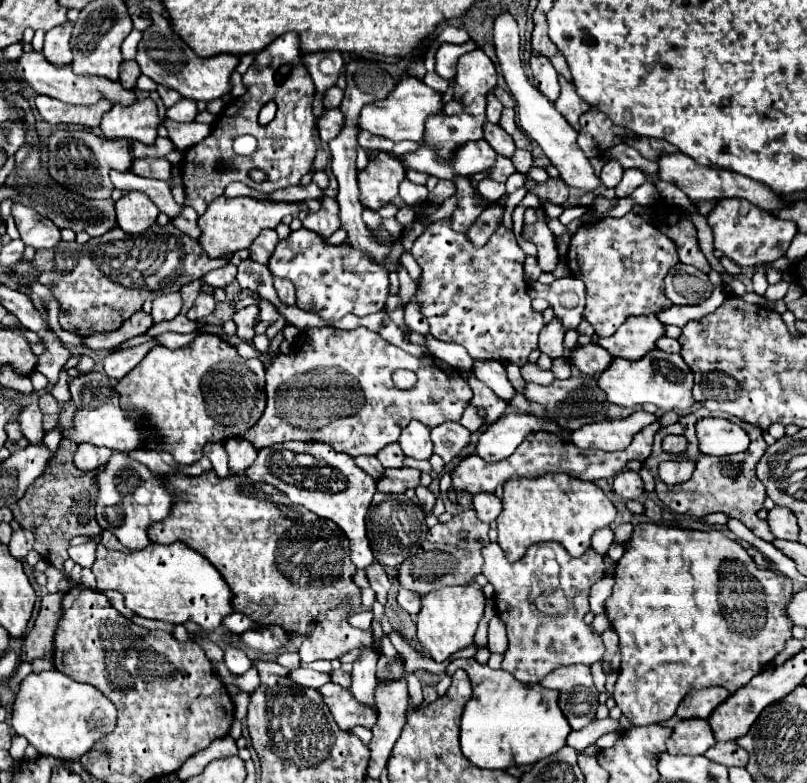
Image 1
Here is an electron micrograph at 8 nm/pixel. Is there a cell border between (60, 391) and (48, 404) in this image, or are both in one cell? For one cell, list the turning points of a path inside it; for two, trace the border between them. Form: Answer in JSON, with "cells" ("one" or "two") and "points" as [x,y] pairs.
{"cells":"two","points":[[49,389],[52,395],[54,395],[55,399],[58,401],[58,404],[65,406]]}

